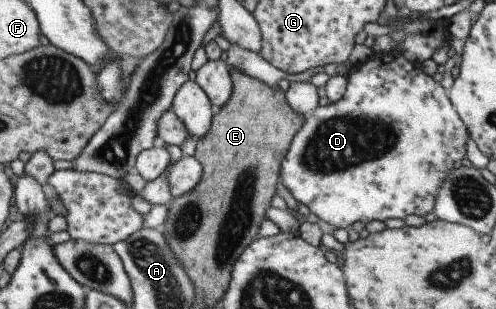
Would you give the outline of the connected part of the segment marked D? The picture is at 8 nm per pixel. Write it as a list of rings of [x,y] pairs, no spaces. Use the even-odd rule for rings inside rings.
[[[397,50],[390,53],[376,53],[364,64],[353,66],[346,78],[347,88],[344,97],[328,106],[317,107],[306,118],[307,122],[304,124],[302,132],[296,136],[291,153],[284,160],[284,170],[282,170],[284,184],[298,198],[298,203],[306,205],[310,209],[310,213],[316,214],[320,220],[331,224],[334,228],[346,229],[348,226],[353,226],[354,222],[386,221],[388,218],[406,219],[406,216],[412,215],[424,217],[425,214],[433,213],[436,194],[438,194],[440,186],[444,184],[448,172],[452,172],[454,168],[461,166],[463,161],[467,161],[466,143],[468,138],[471,138],[460,114],[447,96],[446,90],[442,84],[433,80],[432,76],[424,73],[422,63],[410,62]]]

